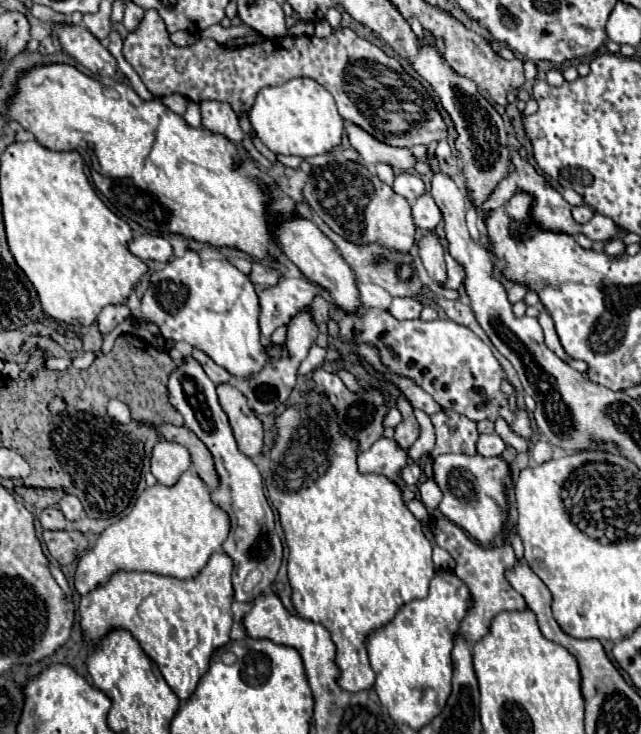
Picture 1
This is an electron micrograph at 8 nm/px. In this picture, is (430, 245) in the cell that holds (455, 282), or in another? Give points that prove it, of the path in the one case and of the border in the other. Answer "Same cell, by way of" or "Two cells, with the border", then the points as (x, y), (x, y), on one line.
Two cells, with the border (443, 240), (442, 247), (444, 250), (445, 262), (447, 265), (447, 279), (443, 287)

